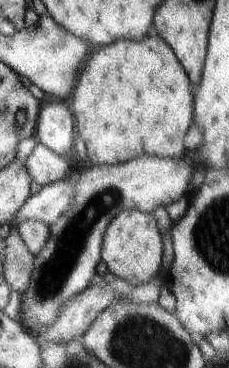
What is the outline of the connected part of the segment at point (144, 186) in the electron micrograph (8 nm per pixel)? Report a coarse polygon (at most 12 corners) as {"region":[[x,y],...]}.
{"region":[[188,158],[82,164],[24,295],[38,335],[92,284],[127,210],[188,195]]}

